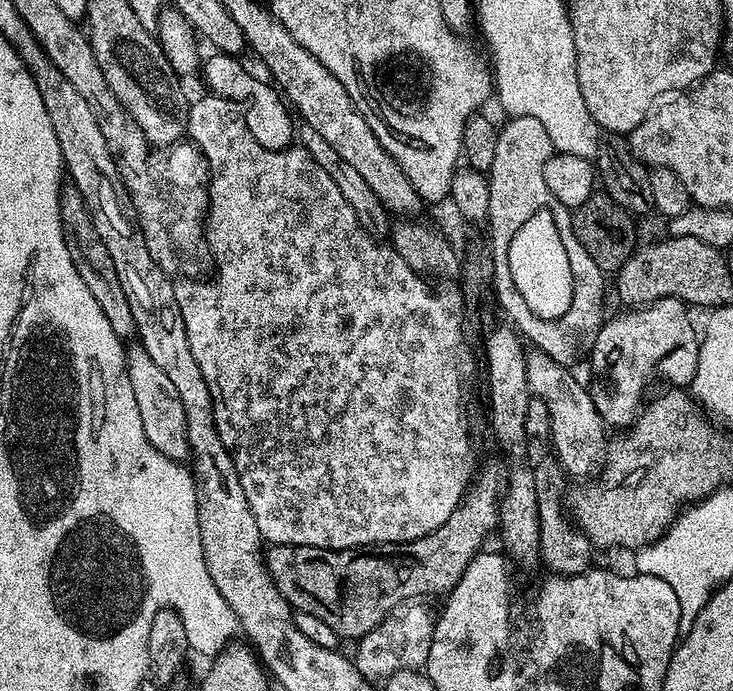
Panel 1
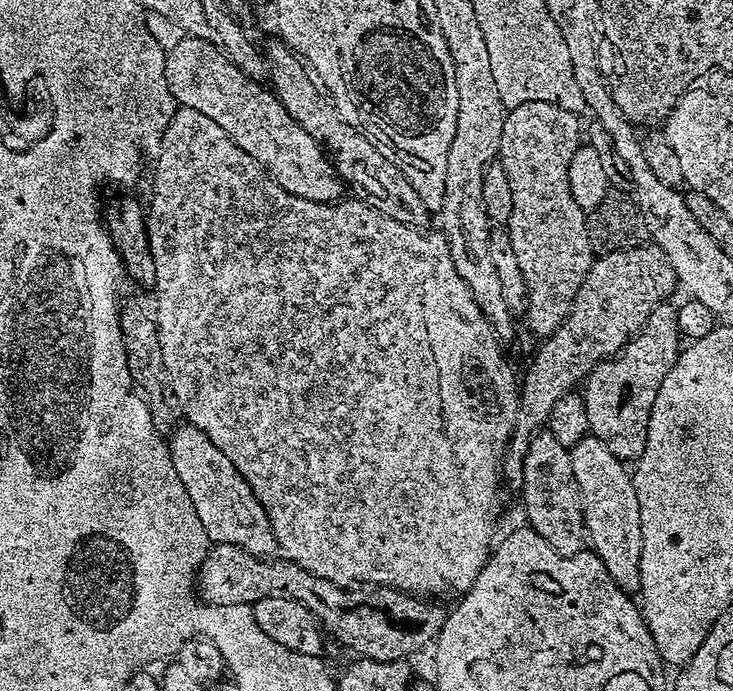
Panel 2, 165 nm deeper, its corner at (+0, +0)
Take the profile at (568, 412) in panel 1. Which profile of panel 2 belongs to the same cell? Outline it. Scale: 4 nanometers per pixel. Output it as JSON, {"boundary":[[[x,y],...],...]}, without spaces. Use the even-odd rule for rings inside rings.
{"boundary":[[[591,434],[584,436],[572,449],[574,478],[582,498],[584,531],[590,541],[591,551],[602,558],[602,566],[614,578],[623,592],[640,591],[640,559],[642,558],[642,526],[638,514],[638,494],[634,494],[632,472],[625,461],[614,458],[606,446]]]}

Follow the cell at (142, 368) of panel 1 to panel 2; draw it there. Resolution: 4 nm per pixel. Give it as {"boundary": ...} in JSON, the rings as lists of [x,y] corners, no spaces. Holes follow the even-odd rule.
{"boundary":[[[187,422],[177,423],[167,437],[166,447],[170,462],[174,464],[174,474],[182,478],[182,486],[186,486],[186,494],[190,494],[190,502],[194,502],[202,530],[206,530],[212,544],[238,546],[250,554],[265,558],[277,555],[276,539],[266,510],[242,474],[238,474],[230,458],[226,458],[226,454],[222,454],[222,450],[218,450],[218,446],[202,434],[202,430]]]}

